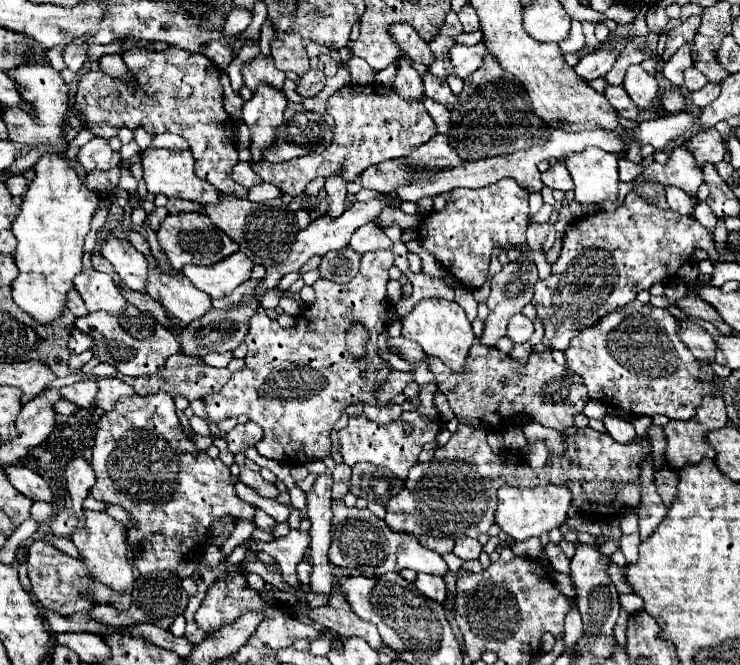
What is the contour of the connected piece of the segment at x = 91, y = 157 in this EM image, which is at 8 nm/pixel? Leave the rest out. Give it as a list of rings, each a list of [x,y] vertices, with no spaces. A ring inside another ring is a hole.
[[[92,138],[86,146],[82,146],[82,148],[78,150],[76,160],[78,160],[80,166],[84,168],[84,172],[86,172],[84,180],[86,180],[88,174],[94,172],[94,170],[106,172],[106,170],[114,168],[114,164],[120,162],[120,154],[114,152],[114,150],[108,146],[108,140],[104,140],[104,138]]]

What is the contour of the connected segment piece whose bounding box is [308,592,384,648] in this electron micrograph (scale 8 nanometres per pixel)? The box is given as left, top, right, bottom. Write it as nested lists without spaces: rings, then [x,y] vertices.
[[[332,592],[328,604],[322,608],[308,610],[308,616],[324,624],[328,630],[338,632],[340,636],[360,636],[372,648],[384,648],[384,642],[380,642],[380,634],[376,626],[372,626],[370,622],[364,622],[362,618],[356,618],[356,614],[352,614],[352,608],[348,606],[342,592]]]

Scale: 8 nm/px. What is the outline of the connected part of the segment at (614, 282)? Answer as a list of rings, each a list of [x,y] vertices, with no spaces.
[[[634,190],[626,194],[624,204],[618,206],[614,212],[600,210],[596,214],[578,218],[574,224],[568,226],[564,234],[564,246],[560,250],[558,260],[552,266],[552,274],[546,280],[538,280],[534,286],[532,302],[536,304],[538,316],[542,318],[546,328],[542,342],[554,350],[566,350],[568,342],[576,334],[594,326],[596,322],[600,322],[600,318],[604,318],[612,310],[618,310],[628,302],[636,300],[638,292],[650,290],[652,284],[656,282],[670,284],[679,267],[690,260],[696,248],[708,250],[712,260],[718,258],[712,234],[706,232],[694,218],[676,214],[674,210],[662,210],[644,200]]]

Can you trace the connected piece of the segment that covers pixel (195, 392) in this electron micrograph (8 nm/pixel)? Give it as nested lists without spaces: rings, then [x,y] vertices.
[[[174,354],[164,372],[158,372],[158,374],[152,374],[152,376],[142,376],[142,378],[126,378],[122,374],[114,374],[116,378],[124,380],[124,382],[130,382],[134,386],[134,390],[138,394],[156,394],[156,392],[168,392],[172,398],[176,396],[184,396],[188,398],[190,402],[192,400],[200,400],[208,394],[216,394],[222,390],[222,386],[230,380],[230,370],[228,368],[214,368],[214,366],[208,366],[204,360],[200,358],[188,358],[188,354]]]

